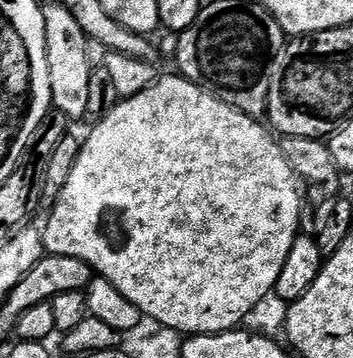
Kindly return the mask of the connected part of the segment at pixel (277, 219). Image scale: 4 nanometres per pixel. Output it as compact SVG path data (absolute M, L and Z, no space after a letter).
M179 75L161 76L146 91L123 98L105 117L93 124L96 126L92 134L83 138L78 163L74 163L74 171L70 171L70 179L66 187L62 187L62 195L51 206L48 222L42 225L45 254L82 259L92 268L93 274L110 279L110 283L114 283L114 287L118 287L118 291L122 291L122 295L126 295L126 299L130 299L130 303L134 303L144 316L181 335L229 333L231 329L243 326L254 303L258 303L262 295L275 290L286 255L290 255L290 247L294 247L294 239L301 232L301 182L290 167L281 142L260 124L257 118L248 117L226 102L219 101L202 86Z

